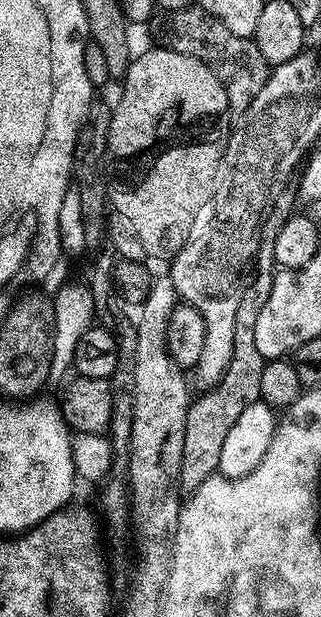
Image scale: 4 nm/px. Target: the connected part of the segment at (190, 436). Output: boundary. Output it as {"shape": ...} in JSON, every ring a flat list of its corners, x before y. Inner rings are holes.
{"shape":[[258,250,257,254,260,255,260,278,256,278,256,286,252,286,252,290,244,290,242,304,238,304,238,320,234,324,234,356,230,356,230,364,217,386,205,389,201,398,193,397,186,412,186,436,182,436,180,469,180,488,184,492,198,489,211,474,219,471,222,443,230,433,230,424,238,421,238,412,260,401,262,368,266,360,262,352,258,352,258,344,254,344,254,324,258,320,258,312,262,312,262,304,270,300,268,270,276,273,278,267,276,262,268,262,268,266,264,266,264,250]]}

